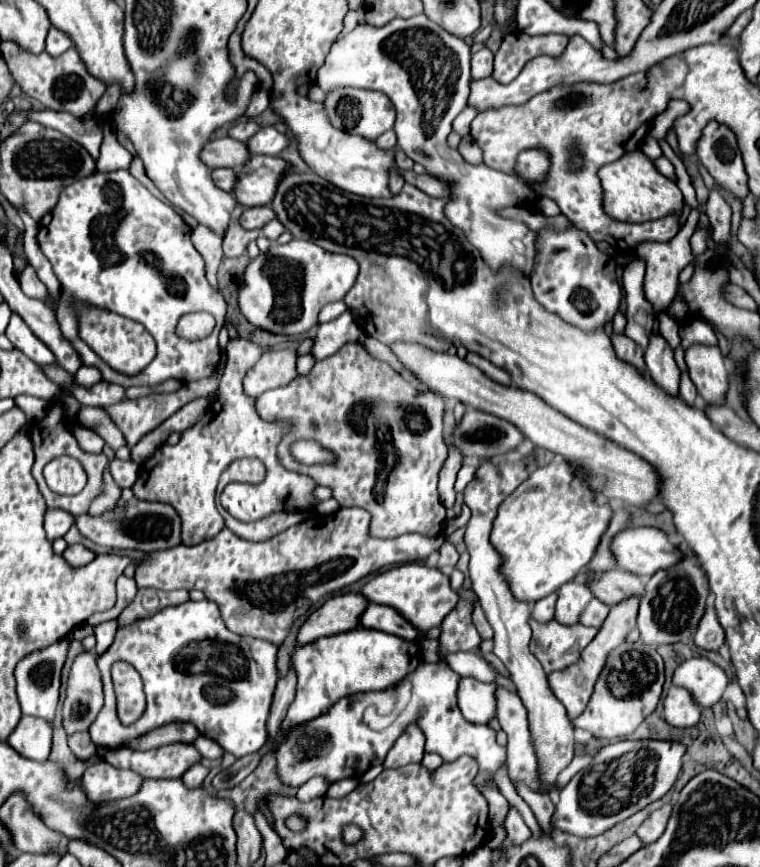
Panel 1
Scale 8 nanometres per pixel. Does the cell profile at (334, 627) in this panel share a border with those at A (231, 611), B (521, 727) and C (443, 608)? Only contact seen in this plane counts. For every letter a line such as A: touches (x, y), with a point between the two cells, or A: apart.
A: touches (329, 595)
B: apart
C: touches (363, 597)

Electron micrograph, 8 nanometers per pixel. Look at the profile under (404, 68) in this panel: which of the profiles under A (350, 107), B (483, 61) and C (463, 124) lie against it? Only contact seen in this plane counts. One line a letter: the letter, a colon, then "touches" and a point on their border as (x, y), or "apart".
A: touches (371, 90)
B: touches (469, 67)
C: touches (456, 116)

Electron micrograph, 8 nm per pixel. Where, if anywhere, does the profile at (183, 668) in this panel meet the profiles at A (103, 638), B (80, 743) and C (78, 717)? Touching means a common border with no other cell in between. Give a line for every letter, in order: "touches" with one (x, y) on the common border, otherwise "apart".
A: touches (112, 643)
B: touches (91, 739)
C: touches (102, 692)

